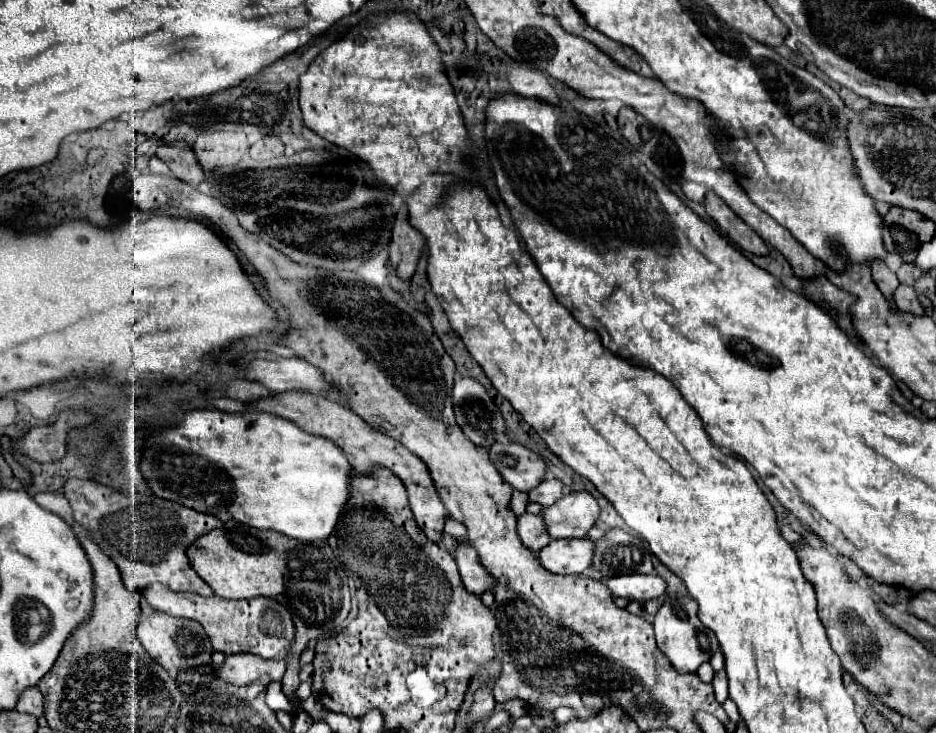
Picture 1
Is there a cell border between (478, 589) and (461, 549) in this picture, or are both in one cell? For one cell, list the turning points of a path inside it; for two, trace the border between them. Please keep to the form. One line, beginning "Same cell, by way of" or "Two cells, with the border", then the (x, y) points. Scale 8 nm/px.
Same cell, by way of (482, 580)

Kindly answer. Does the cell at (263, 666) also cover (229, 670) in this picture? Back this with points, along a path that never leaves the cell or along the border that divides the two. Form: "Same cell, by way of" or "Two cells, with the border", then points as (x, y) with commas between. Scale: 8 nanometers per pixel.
Same cell, by way of (228, 673)

